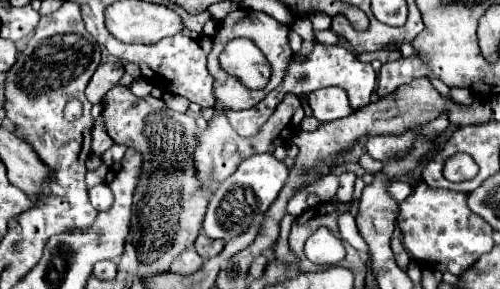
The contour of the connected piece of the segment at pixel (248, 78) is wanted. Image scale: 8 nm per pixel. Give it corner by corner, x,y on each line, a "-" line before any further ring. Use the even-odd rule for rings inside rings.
245,38
231,40
221,52
221,66
229,74
237,76
247,88
263,88
269,80
269,62
263,58
261,50

